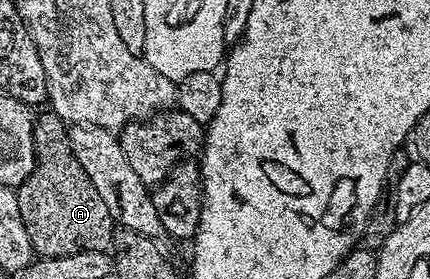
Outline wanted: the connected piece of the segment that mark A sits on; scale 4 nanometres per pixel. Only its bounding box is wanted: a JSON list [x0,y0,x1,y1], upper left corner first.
[16,132,117,257]

